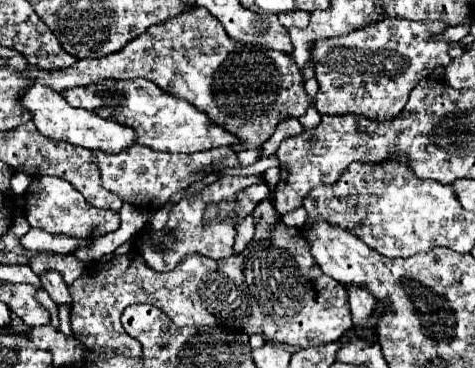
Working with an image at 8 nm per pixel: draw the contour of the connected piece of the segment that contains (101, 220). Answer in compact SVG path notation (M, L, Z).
M37 177L31 191L27 191L25 201L27 205L23 215L27 217L29 225L39 227L47 233L59 233L77 239L95 239L109 231L119 229L119 213L95 209L73 185L69 185L59 177Z

